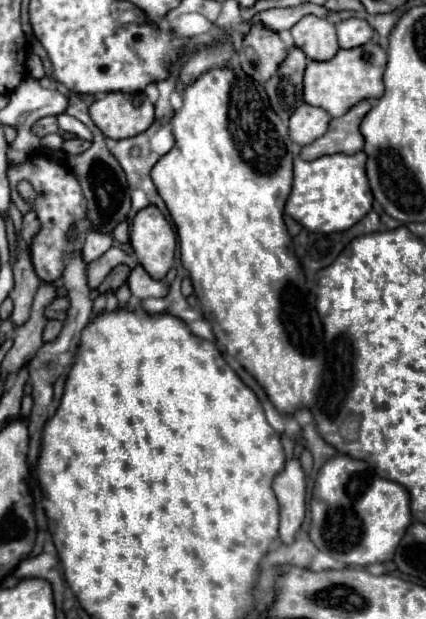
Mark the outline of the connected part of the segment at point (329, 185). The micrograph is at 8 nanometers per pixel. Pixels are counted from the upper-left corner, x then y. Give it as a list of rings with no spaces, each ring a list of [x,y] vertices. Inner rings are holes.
[[[332,154],[312,162],[294,158],[294,186],[286,202],[286,214],[310,232],[344,232],[372,210],[372,194],[366,178],[366,154]]]

